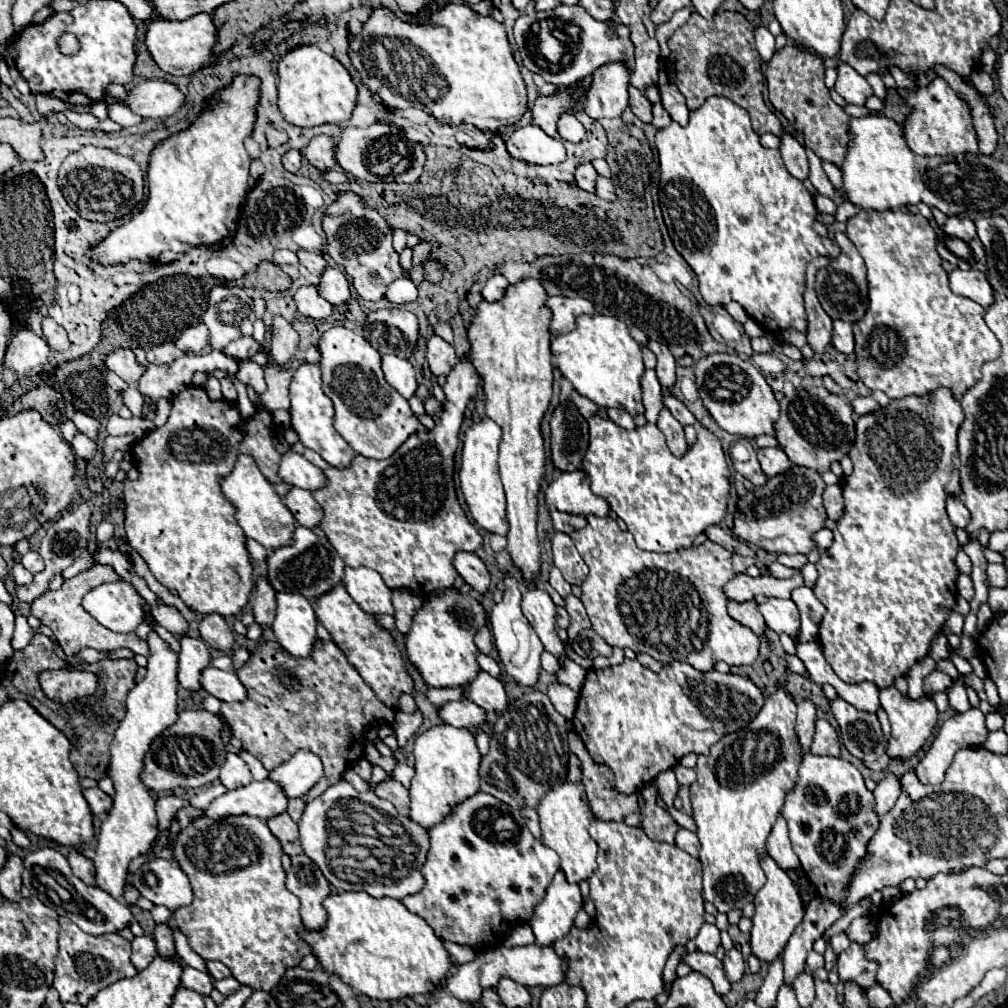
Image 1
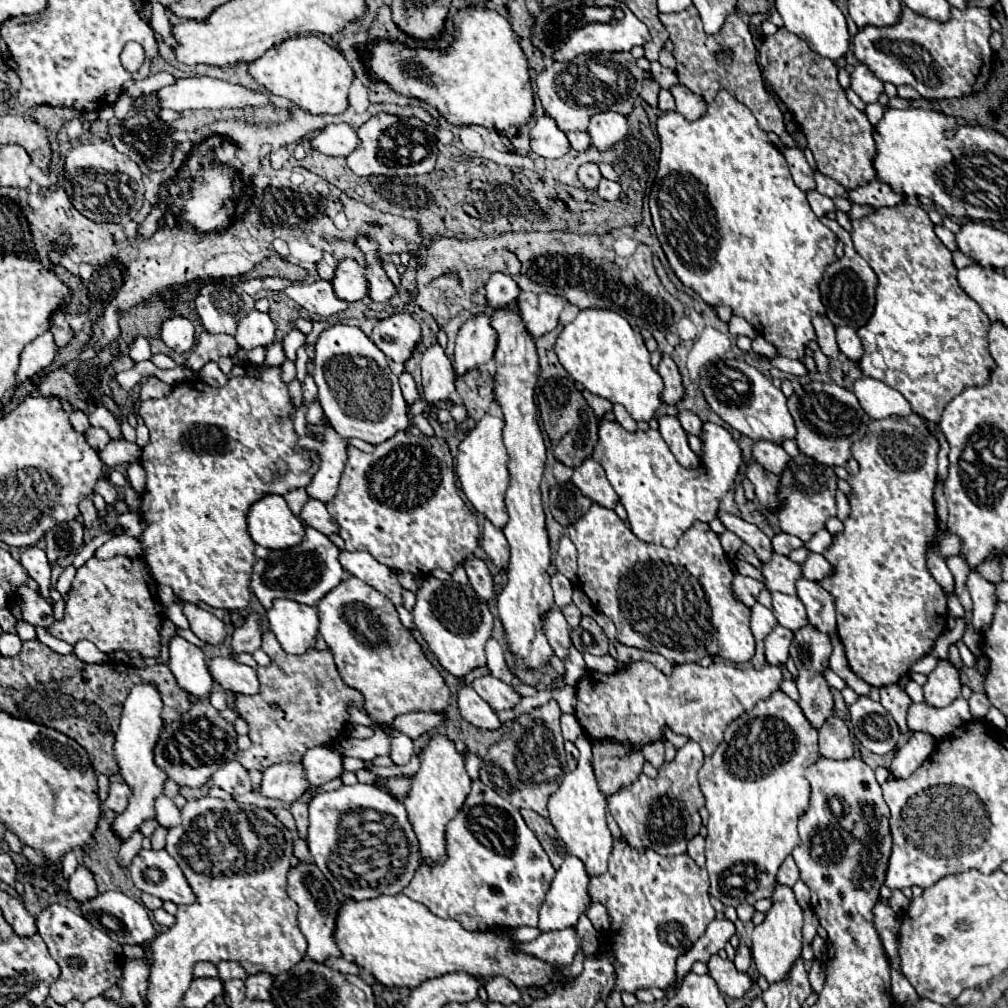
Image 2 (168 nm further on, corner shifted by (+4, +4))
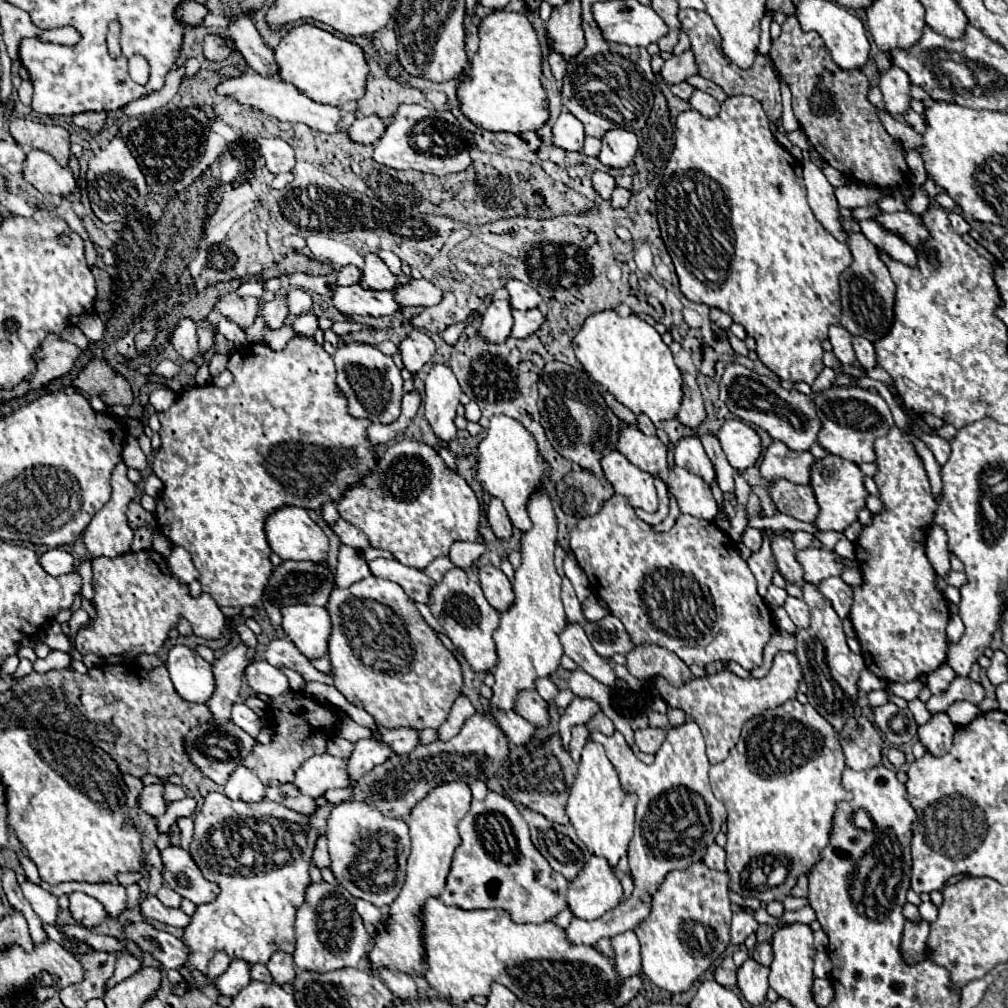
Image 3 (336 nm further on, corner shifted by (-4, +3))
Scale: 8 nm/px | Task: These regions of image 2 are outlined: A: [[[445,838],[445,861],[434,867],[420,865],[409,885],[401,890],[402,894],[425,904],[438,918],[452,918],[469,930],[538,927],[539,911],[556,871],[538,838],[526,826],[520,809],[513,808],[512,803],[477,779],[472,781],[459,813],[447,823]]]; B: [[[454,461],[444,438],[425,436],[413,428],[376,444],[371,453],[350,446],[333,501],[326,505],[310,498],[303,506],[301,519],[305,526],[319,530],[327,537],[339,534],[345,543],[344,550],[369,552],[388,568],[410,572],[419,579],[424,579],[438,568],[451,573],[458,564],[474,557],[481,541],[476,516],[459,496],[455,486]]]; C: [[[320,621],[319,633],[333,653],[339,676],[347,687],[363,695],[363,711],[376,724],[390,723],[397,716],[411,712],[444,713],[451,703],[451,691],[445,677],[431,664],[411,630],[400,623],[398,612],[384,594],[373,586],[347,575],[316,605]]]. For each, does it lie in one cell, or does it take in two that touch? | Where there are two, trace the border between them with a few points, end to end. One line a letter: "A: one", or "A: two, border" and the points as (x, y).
A: one
B: two, border (326, 505), (326, 510), (337, 523), (338, 533)
C: one

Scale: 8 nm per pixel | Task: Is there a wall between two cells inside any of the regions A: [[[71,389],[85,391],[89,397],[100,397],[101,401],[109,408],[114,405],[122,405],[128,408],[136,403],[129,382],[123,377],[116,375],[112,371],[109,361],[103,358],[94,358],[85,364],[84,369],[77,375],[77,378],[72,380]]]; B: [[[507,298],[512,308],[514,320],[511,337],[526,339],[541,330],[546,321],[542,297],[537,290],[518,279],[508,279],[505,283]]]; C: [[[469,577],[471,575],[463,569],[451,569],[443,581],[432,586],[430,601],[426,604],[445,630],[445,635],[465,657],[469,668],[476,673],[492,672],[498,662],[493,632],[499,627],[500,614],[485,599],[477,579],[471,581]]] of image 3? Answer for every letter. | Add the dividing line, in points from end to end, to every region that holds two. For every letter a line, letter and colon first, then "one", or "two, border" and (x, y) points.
A: one
B: two, border (540, 308), (526, 309), (512, 310)
C: one

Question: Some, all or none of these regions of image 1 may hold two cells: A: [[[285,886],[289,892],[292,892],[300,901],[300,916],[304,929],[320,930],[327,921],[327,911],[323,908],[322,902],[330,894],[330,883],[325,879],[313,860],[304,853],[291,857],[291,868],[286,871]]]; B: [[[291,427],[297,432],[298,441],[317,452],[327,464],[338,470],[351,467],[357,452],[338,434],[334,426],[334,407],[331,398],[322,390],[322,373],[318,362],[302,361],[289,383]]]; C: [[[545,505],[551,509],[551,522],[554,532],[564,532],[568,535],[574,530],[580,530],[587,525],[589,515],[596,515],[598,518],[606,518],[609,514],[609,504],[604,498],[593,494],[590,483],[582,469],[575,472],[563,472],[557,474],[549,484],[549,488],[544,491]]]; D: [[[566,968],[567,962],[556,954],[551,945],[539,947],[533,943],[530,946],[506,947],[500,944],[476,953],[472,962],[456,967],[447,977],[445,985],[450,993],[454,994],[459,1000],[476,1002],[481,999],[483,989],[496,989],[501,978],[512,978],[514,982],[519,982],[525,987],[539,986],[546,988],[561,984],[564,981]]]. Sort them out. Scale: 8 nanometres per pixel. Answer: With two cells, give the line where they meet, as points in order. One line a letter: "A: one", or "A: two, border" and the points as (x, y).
A: one
B: one
C: two, border (551, 509), (554, 508), (585, 517)
D: one

